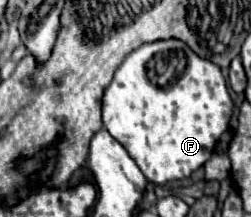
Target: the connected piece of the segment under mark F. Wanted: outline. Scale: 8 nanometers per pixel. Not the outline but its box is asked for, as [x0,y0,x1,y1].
[102,39,234,185]

